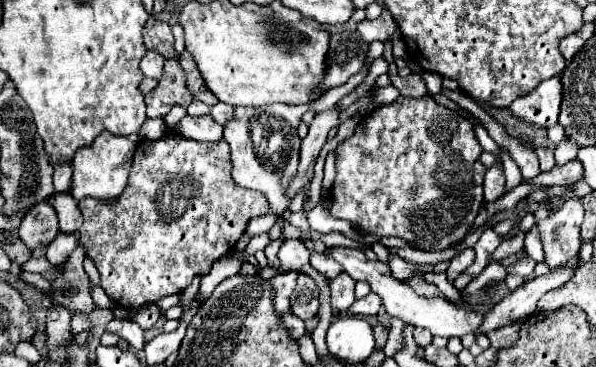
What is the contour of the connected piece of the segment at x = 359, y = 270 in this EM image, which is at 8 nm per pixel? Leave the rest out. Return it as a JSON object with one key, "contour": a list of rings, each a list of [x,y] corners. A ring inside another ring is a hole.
{"contour":[[[332,247],[332,249],[326,249],[326,255],[330,255],[332,259],[336,259],[354,281],[360,281],[360,279],[362,281],[368,281],[370,287],[372,287],[372,291],[382,297],[382,303],[384,303],[384,309],[386,309],[388,315],[400,317],[402,321],[406,321],[410,325],[424,327],[424,329],[432,331],[432,335],[440,335],[440,337],[460,337],[464,333],[472,333],[472,329],[478,329],[480,327],[480,321],[484,319],[480,313],[476,313],[472,309],[456,307],[450,301],[442,299],[442,297],[432,297],[432,299],[420,297],[404,281],[394,279],[388,265],[384,265],[380,261],[368,261],[366,255],[360,249]]]}

